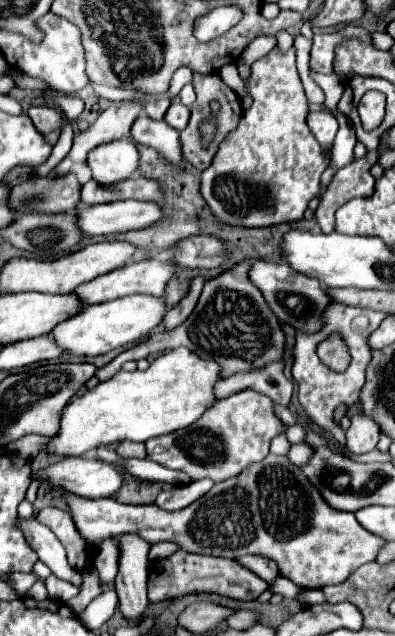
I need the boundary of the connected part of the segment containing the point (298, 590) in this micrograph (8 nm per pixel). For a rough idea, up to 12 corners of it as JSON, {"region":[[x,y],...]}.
{"region":[[283,576],[271,582],[275,594],[285,598],[299,598],[301,586]]}

